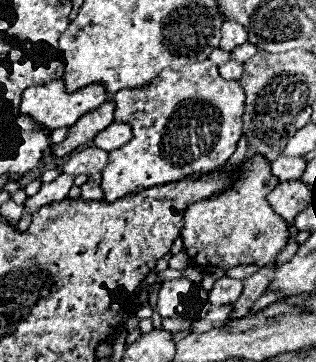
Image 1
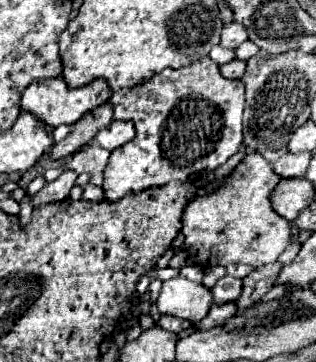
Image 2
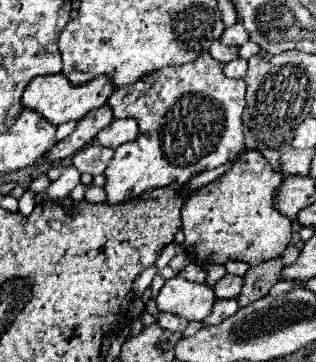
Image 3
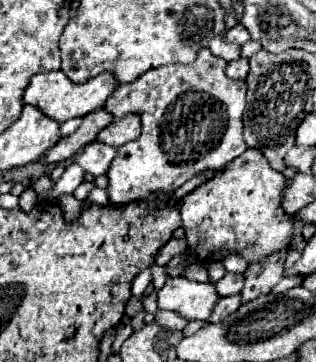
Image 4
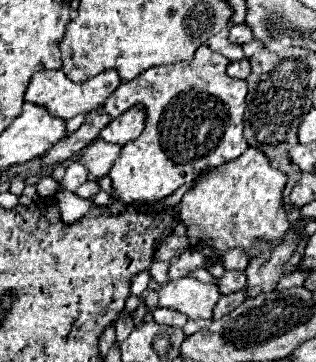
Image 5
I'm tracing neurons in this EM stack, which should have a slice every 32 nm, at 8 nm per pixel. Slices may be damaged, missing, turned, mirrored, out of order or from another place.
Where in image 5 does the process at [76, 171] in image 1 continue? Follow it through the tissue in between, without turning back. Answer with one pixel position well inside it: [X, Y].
[100, 156]

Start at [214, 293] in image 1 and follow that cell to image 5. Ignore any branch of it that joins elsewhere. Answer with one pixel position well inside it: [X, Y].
[230, 282]

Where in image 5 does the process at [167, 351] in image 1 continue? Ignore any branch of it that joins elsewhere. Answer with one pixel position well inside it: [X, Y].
[139, 350]

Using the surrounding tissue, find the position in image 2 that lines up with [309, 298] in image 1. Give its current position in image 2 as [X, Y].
[309, 298]

